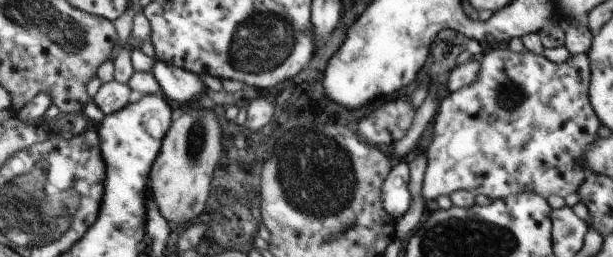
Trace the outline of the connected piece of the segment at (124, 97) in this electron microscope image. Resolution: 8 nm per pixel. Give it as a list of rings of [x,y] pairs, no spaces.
[[[112,80],[101,85],[93,99],[105,115],[111,115],[127,104],[141,99],[141,96],[141,93],[133,91],[129,85]]]

